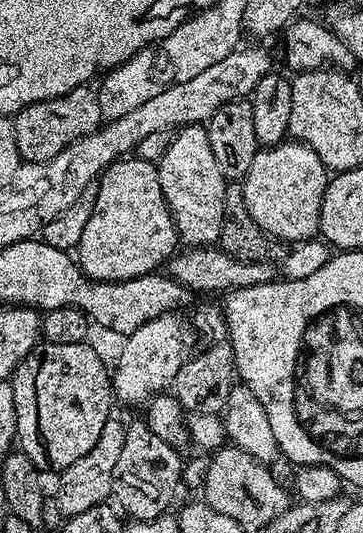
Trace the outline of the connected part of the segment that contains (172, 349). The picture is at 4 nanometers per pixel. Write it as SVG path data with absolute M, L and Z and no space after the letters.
M176 312L165 313L159 319L151 319L131 336L124 338L117 366L111 369L113 396L125 405L148 402L172 386L175 375L187 359L185 353L185 325Z

